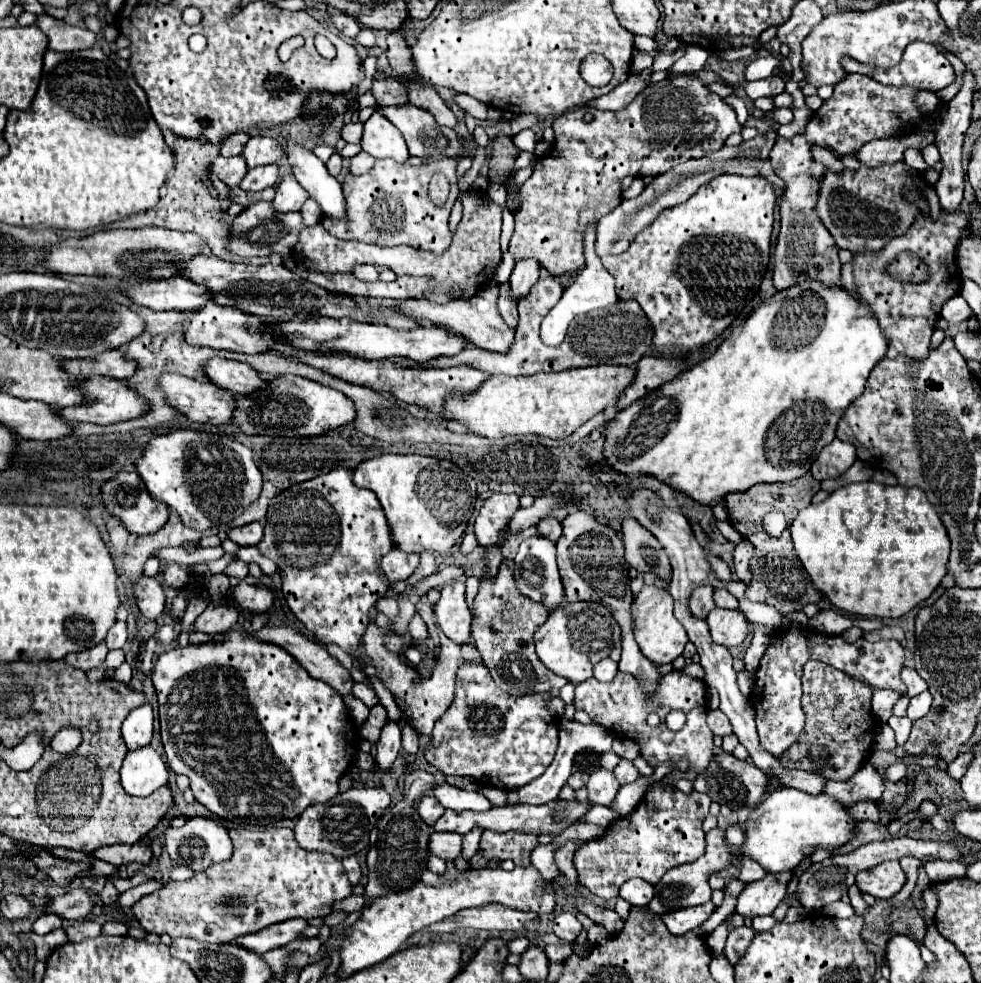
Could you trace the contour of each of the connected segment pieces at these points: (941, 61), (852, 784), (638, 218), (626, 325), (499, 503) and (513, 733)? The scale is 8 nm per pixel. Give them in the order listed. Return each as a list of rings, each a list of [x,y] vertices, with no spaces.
[[[914,41],[906,47],[902,61],[892,67],[892,69],[870,69],[870,67],[862,67],[860,63],[854,63],[854,59],[844,59],[842,65],[846,67],[848,73],[866,73],[870,77],[874,77],[876,81],[880,81],[882,85],[892,85],[892,87],[902,87],[902,85],[910,85],[916,89],[928,89],[928,91],[942,91],[944,87],[952,85],[956,81],[956,73],[952,69],[952,65],[948,63],[948,59],[932,45],[932,43],[924,43],[924,41]]]
[[[866,761],[866,767],[848,781],[826,781],[822,793],[834,797],[842,807],[852,807],[858,801],[880,799],[884,791],[884,777]]]
[[[768,131],[768,135],[756,135],[750,141],[742,141],[736,147],[722,147],[710,155],[704,155],[700,159],[690,159],[678,167],[672,167],[670,171],[658,175],[636,199],[624,199],[614,211],[610,211],[608,215],[604,215],[598,221],[598,235],[596,235],[596,255],[603,257],[607,255],[618,255],[622,251],[626,251],[626,245],[630,245],[630,239],[634,233],[642,231],[642,227],[650,225],[654,221],[654,217],[664,211],[666,207],[674,207],[678,203],[684,203],[690,195],[694,195],[694,191],[708,183],[710,179],[722,175],[722,173],[738,173],[744,177],[754,177],[758,175],[758,163],[762,159],[768,159],[774,141],[776,141],[778,133],[776,131]]]
[[[550,275],[544,279],[538,279],[538,283],[530,289],[530,295],[518,303],[520,313],[520,325],[516,329],[516,339],[510,345],[506,353],[492,353],[486,349],[480,349],[476,345],[464,347],[454,357],[434,357],[426,363],[416,363],[408,357],[396,357],[390,359],[396,365],[402,367],[414,367],[414,369],[444,369],[444,367],[456,367],[456,365],[470,365],[486,373],[502,373],[502,375],[534,375],[534,373],[548,373],[548,371],[568,371],[574,367],[590,367],[590,365],[636,365],[652,343],[652,331],[650,323],[644,315],[644,311],[634,301],[618,301],[616,305],[608,309],[598,309],[586,315],[578,315],[572,319],[570,329],[562,345],[558,347],[546,347],[540,341],[540,323],[544,315],[558,303],[562,297],[562,283],[558,279],[552,279]]]
[[[494,493],[484,501],[474,523],[474,533],[480,545],[488,549],[500,543],[498,533],[502,531],[502,527],[506,527],[514,511],[520,507],[518,499],[520,497],[516,493]]]
[[[466,663],[458,671],[458,687],[454,703],[438,719],[432,731],[432,743],[424,755],[444,775],[468,775],[480,783],[504,785],[502,789],[506,791],[518,791],[546,771],[558,749],[558,723],[546,711],[548,699],[550,699],[548,693],[534,693],[522,697],[508,695],[492,681],[484,665]]]

